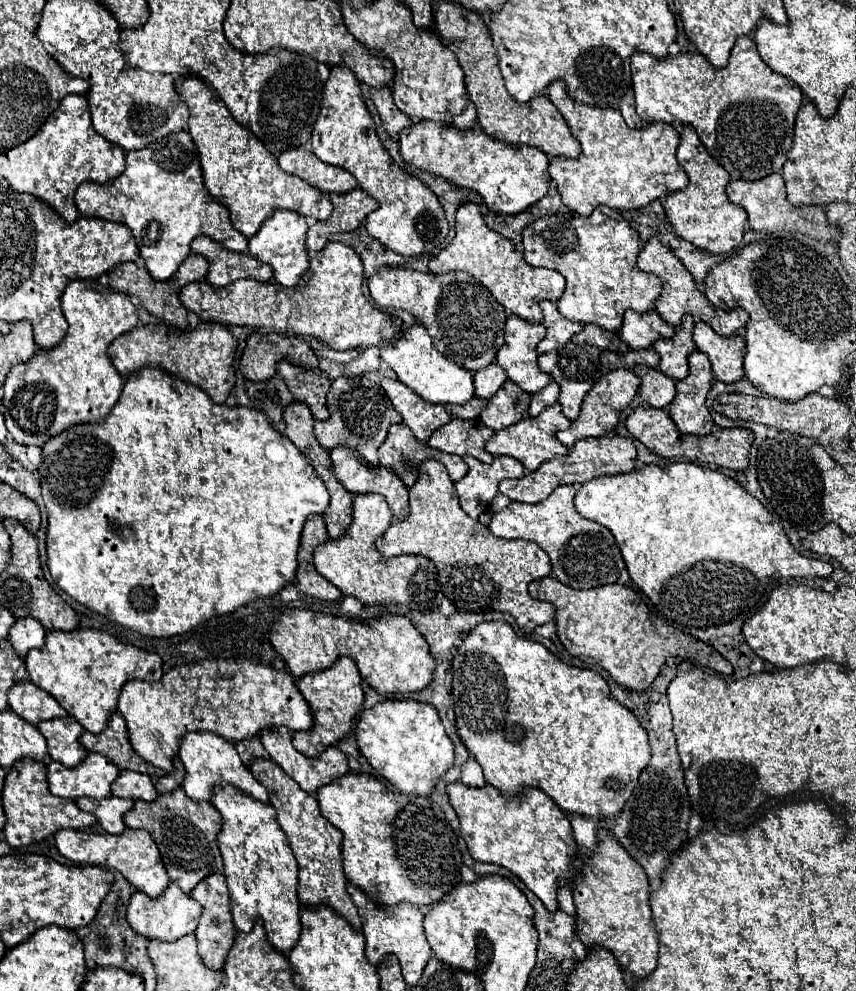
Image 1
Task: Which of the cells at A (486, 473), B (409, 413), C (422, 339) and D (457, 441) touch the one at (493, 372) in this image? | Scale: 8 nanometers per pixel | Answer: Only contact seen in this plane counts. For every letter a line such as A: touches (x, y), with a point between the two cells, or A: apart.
A: apart
B: apart
C: touches (473, 384)
D: apart

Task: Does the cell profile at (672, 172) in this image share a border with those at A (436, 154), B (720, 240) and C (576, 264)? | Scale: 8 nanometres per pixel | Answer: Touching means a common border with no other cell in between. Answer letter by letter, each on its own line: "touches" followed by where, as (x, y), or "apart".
A: touches (549, 173)
B: touches (681, 167)
C: touches (593, 210)

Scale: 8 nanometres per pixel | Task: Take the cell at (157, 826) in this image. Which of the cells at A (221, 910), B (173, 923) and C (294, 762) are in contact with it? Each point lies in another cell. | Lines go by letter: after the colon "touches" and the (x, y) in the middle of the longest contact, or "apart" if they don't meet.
A: touches (203, 879)
B: touches (180, 888)
C: apart

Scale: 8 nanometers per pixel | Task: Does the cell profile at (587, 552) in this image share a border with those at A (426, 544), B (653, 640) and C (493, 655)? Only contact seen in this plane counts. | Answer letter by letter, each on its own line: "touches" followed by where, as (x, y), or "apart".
A: touches (526, 540)
B: touches (580, 589)
C: apart

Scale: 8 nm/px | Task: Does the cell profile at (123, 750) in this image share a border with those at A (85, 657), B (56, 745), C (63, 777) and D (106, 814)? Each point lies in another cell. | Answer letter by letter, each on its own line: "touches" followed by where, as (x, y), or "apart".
A: touches (105, 726)
B: touches (81, 743)
C: touches (107, 759)
D: apart

